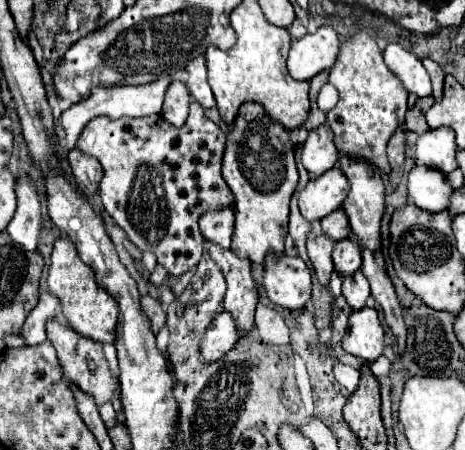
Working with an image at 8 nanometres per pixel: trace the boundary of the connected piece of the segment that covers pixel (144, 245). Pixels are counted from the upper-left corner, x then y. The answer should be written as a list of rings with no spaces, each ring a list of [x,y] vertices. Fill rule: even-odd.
[[[196,102],[190,104],[190,116],[182,128],[174,128],[162,116],[146,118],[120,118],[112,120],[108,116],[98,116],[86,124],[78,138],[78,148],[94,156],[102,168],[104,178],[100,182],[100,198],[104,210],[114,218],[114,222],[128,234],[128,238],[140,248],[156,254],[158,262],[166,266],[172,276],[180,276],[192,270],[200,256],[204,236],[198,230],[198,218],[208,208],[232,204],[232,192],[222,178],[222,154],[224,154],[226,132],[220,130],[212,120],[204,116],[204,108]],[[140,172],[140,200],[132,200],[132,190]]]

